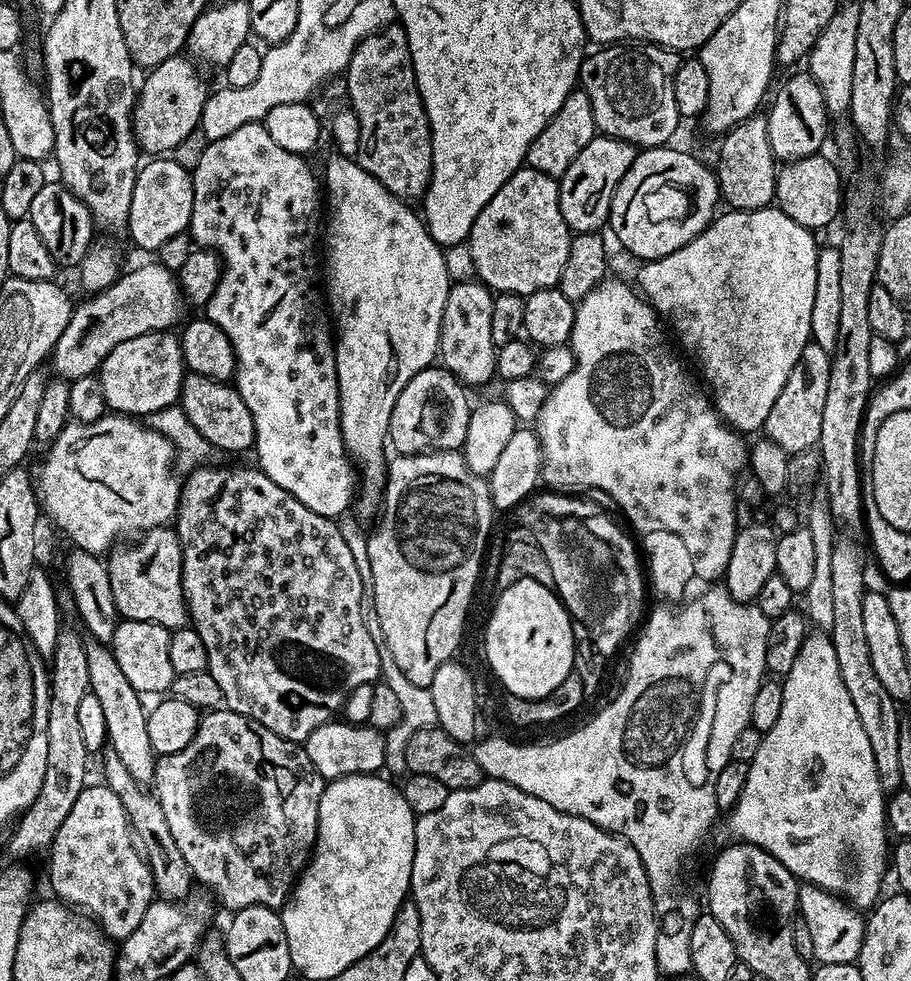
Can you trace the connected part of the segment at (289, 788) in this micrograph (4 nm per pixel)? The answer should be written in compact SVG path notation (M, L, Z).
M208 710L201 715L198 730L185 748L178 750L178 754L170 754L157 759L154 795L162 806L162 814L166 814L170 834L174 834L174 842L178 842L178 850L182 850L182 858L186 858L193 877L199 883L201 880L209 888L207 891L211 893L219 907L221 904L222 907L228 908L229 913L242 910L246 906L266 906L279 910L283 908L291 896L292 889L300 873L303 872L308 857L312 854L312 847L316 845L318 802L324 793L325 783L324 777L318 774L318 770L314 770L310 758L297 741L282 738L278 734L274 734L274 730L266 730L266 726L262 726L237 712Z

